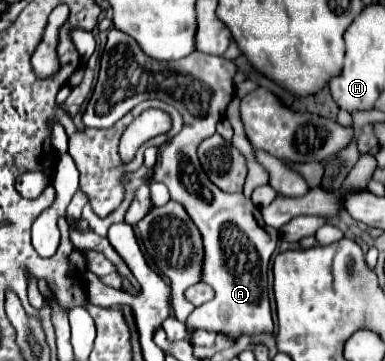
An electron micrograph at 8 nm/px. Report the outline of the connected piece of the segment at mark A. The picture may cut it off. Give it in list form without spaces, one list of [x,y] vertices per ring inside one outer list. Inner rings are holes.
[[[113,27],[101,55],[101,67],[93,95],[83,111],[83,125],[101,129],[105,127],[105,119],[113,119],[113,103],[135,103],[135,99],[153,97],[173,103],[183,115],[181,133],[159,147],[157,163],[153,167],[153,181],[165,183],[171,199],[179,201],[199,227],[205,245],[203,281],[215,289],[215,299],[197,307],[187,317],[185,327],[189,333],[191,327],[201,327],[239,339],[243,335],[263,335],[273,331],[267,291],[267,265],[277,247],[279,231],[259,223],[255,215],[259,209],[243,193],[225,193],[213,185],[195,157],[199,143],[211,137],[217,123],[223,119],[233,93],[233,75],[235,65],[229,59],[197,51],[179,61],[155,61],[141,51],[135,39]]]

